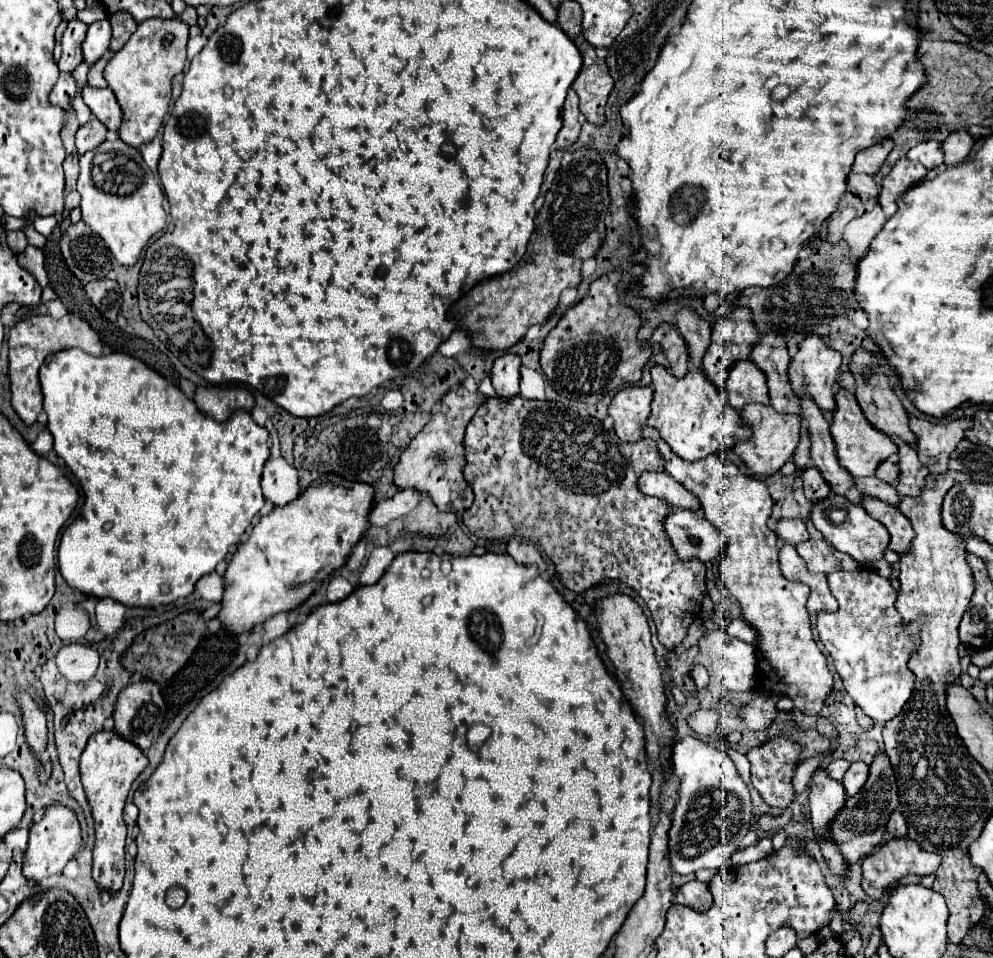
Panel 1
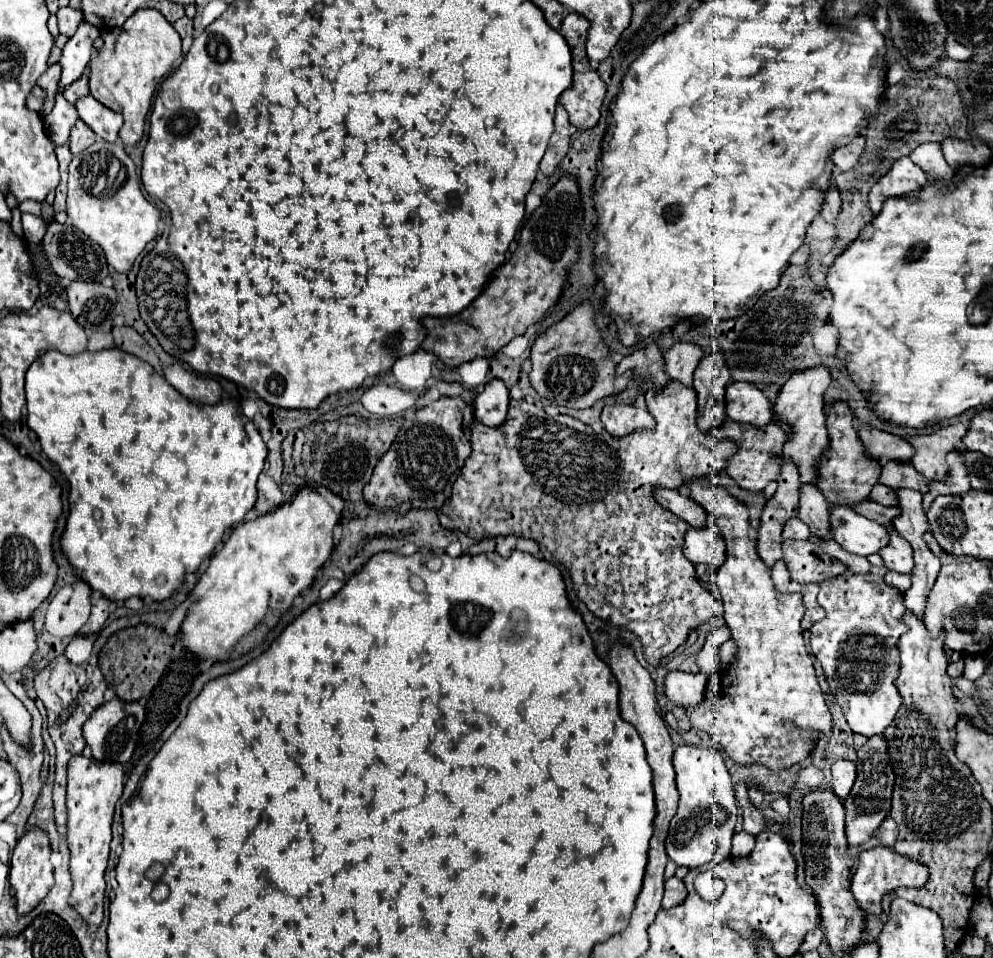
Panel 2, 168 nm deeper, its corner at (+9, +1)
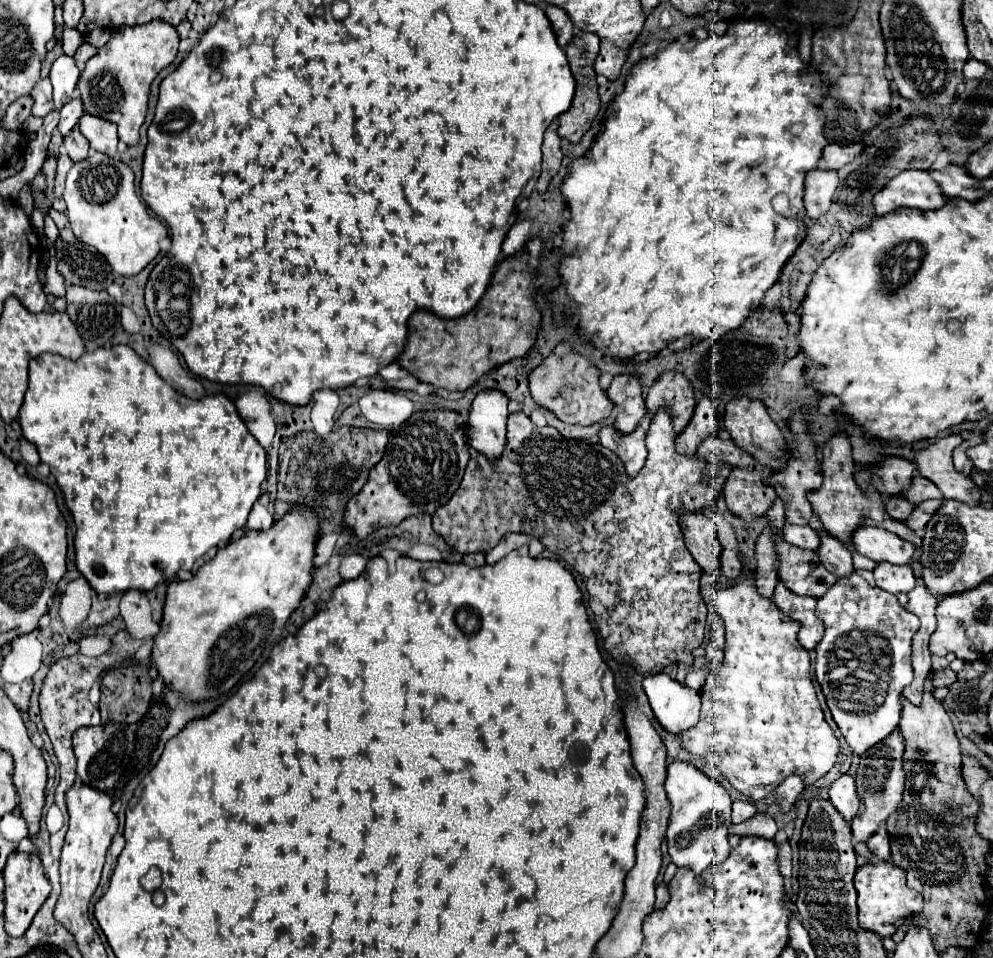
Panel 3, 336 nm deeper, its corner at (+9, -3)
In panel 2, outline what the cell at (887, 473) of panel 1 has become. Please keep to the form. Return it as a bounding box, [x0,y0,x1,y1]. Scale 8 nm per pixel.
[880,463,930,491]

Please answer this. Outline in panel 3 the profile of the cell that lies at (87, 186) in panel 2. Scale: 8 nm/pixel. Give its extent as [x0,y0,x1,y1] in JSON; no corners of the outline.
[64,151,166,277]

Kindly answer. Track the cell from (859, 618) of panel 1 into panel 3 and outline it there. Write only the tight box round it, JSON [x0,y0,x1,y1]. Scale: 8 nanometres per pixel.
[816,573,920,755]

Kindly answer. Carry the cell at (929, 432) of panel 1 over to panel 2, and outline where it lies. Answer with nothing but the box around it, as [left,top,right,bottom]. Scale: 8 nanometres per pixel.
[910,421,968,481]

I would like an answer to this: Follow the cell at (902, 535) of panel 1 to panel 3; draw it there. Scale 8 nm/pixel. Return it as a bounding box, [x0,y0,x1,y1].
[874,561,914,595]

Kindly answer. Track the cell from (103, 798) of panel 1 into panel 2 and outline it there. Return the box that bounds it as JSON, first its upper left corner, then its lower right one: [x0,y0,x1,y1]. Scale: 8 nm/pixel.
[66,755,124,927]

